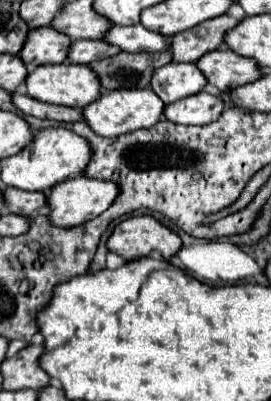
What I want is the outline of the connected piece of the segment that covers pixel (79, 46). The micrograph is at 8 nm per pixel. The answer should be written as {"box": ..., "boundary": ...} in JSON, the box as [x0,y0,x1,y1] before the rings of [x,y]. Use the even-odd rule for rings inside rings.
{"box":[67,40,121,64],"boundary":[[[77,40],[77,42],[71,42],[67,60],[73,64],[89,64],[89,62],[95,62],[101,58],[115,56],[117,52],[121,52],[121,50],[117,50],[115,46],[101,42],[101,40]]]}

